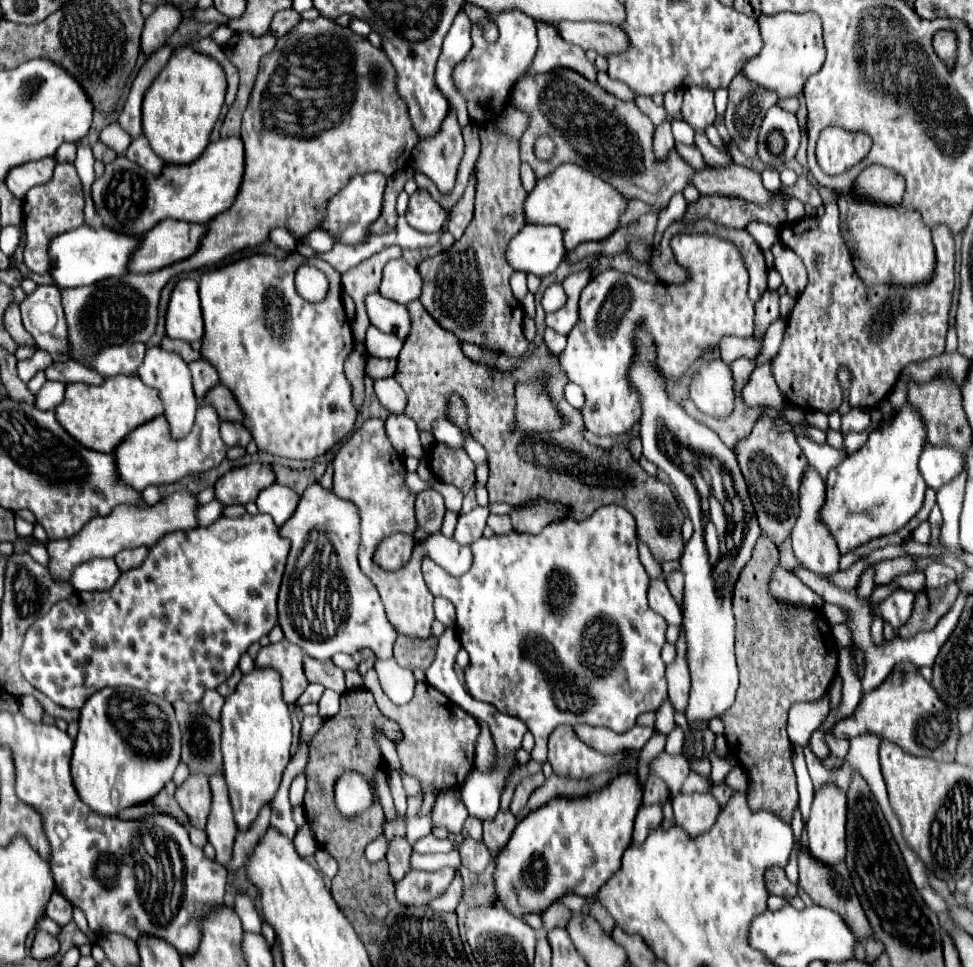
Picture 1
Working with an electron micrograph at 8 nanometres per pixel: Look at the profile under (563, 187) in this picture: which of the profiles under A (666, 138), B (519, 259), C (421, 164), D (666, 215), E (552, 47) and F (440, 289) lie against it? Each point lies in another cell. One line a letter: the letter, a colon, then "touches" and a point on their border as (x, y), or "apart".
A: apart
B: touches (554, 224)
C: apart
D: apart
E: apart
F: touches (524, 208)

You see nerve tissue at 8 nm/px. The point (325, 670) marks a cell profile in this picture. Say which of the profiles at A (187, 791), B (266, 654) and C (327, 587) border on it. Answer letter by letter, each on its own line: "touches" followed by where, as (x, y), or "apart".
A: apart
B: touches (304, 670)
C: touches (317, 658)

